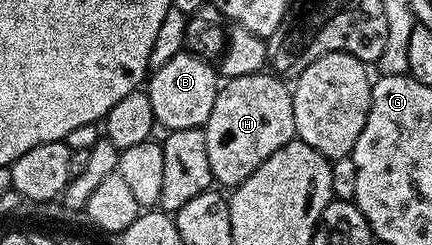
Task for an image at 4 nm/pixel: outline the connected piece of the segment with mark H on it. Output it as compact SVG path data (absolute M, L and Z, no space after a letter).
M269 71L230 77L218 88L215 107L211 107L211 115L203 128L214 182L218 186L235 187L243 183L259 163L271 159L275 151L297 137L290 86Z

